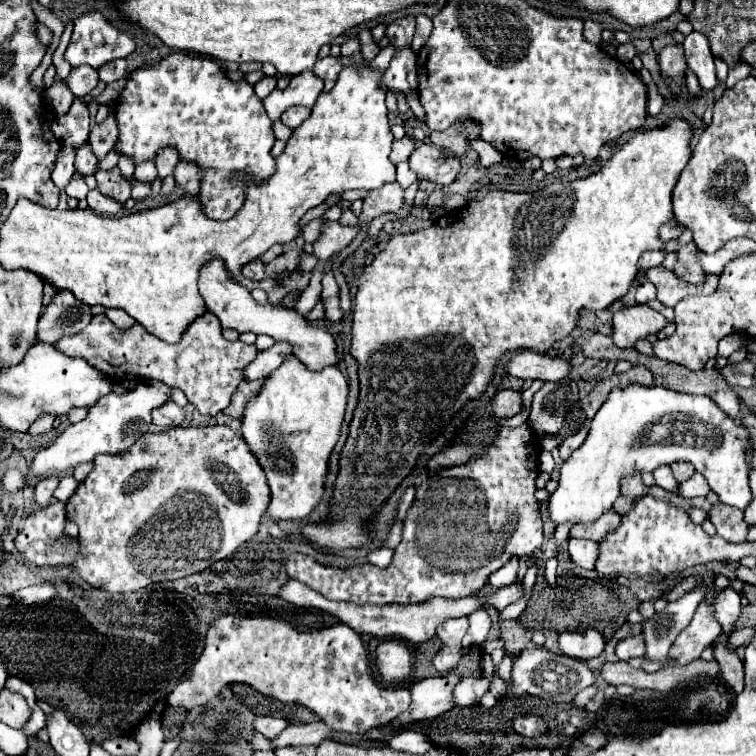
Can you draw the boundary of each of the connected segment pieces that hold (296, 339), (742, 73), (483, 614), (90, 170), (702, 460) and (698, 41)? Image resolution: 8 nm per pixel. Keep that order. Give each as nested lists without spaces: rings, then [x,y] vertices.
[[[212,260],[204,272],[200,272],[200,294],[204,302],[208,304],[208,310],[220,320],[222,328],[232,328],[236,332],[254,332],[254,334],[266,334],[272,336],[276,342],[288,342],[292,346],[292,354],[304,362],[310,370],[320,370],[330,364],[338,364],[336,356],[336,342],[334,338],[312,324],[308,324],[298,312],[282,306],[270,306],[270,304],[258,304],[246,288],[240,288],[234,280],[228,280],[224,276],[224,268],[220,268],[220,260]]]
[[[738,64],[738,66],[734,66],[732,70],[730,70],[730,74],[728,74],[728,80],[726,80],[726,89],[730,89],[738,82],[738,80],[742,80],[742,78],[746,78],[746,76],[750,76],[750,72],[752,72],[752,66],[748,66],[748,64]]]
[[[480,608],[480,610],[472,612],[468,618],[470,618],[470,628],[468,628],[468,632],[466,632],[464,640],[462,640],[462,646],[464,648],[480,646],[486,640],[486,636],[488,636],[490,616],[488,616],[488,612],[484,608]]]
[[[90,144],[78,148],[78,152],[76,152],[76,170],[78,170],[82,176],[94,176],[94,174],[96,174],[96,170],[98,170],[98,160],[96,160],[96,156],[92,154]]]
[[[632,384],[624,390],[612,390],[608,400],[596,412],[590,434],[586,442],[562,464],[560,486],[550,496],[548,516],[554,524],[574,520],[576,524],[594,522],[606,508],[612,508],[614,500],[620,496],[620,478],[634,472],[652,472],[662,464],[672,464],[676,460],[688,460],[696,466],[710,488],[718,494],[720,502],[744,510],[750,504],[750,486],[748,486],[748,462],[746,454],[752,446],[752,434],[736,418],[722,412],[710,396],[682,394],[660,386],[640,386]]]
[[[692,32],[692,34],[686,36],[682,46],[684,46],[686,62],[688,62],[690,70],[698,76],[698,82],[700,82],[702,90],[712,92],[718,86],[718,78],[716,78],[714,56],[708,48],[706,36],[700,34],[700,32]]]

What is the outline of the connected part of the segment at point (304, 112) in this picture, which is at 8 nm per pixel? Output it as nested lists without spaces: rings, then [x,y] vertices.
[[[292,106],[288,108],[284,114],[282,114],[282,122],[288,126],[288,128],[298,128],[308,116],[310,116],[310,108],[304,108],[304,106]]]

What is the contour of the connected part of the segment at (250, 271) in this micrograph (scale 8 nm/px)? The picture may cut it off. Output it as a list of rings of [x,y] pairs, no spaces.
[[[258,260],[256,264],[248,264],[248,268],[244,268],[244,274],[248,276],[248,278],[252,278],[252,280],[256,280],[256,282],[262,282],[262,280],[266,280],[268,276],[266,276],[266,270],[264,270],[264,264]]]

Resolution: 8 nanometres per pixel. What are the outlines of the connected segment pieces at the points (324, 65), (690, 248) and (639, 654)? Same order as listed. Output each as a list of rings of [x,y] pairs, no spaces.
[[[326,56],[326,58],[322,58],[322,60],[316,62],[314,74],[324,80],[324,92],[330,92],[334,88],[336,78],[338,78],[338,74],[340,74],[342,68],[344,66],[342,66],[340,58],[334,58],[334,56]]]
[[[694,242],[688,244],[680,244],[676,250],[676,266],[672,270],[680,280],[688,282],[688,284],[702,284],[706,280],[706,272],[700,266],[698,260],[698,246]]]
[[[642,634],[637,636],[630,636],[620,640],[616,644],[616,656],[618,660],[630,660],[630,658],[642,658],[645,655],[645,641]]]

